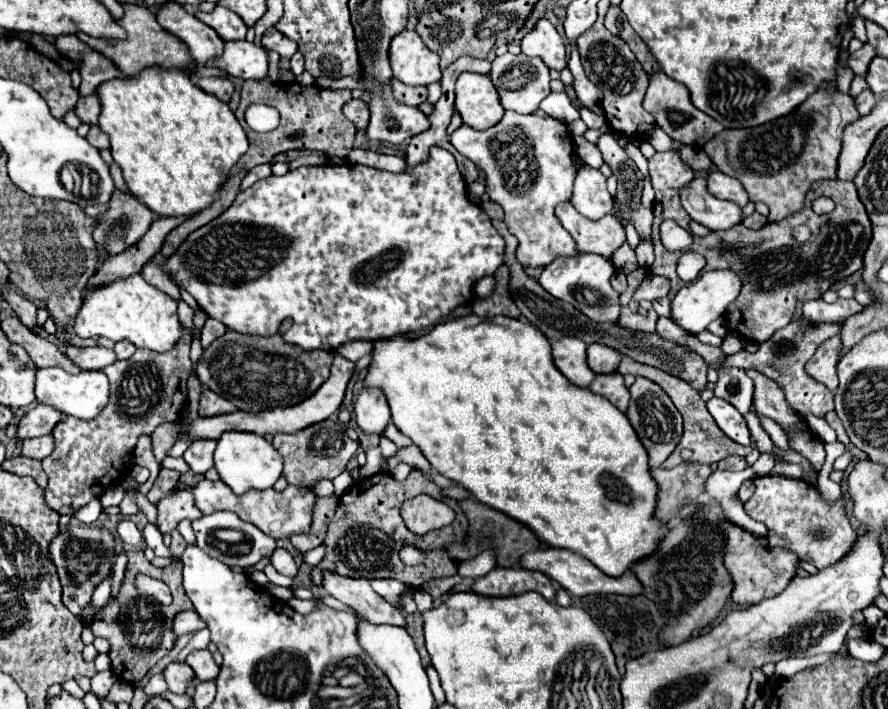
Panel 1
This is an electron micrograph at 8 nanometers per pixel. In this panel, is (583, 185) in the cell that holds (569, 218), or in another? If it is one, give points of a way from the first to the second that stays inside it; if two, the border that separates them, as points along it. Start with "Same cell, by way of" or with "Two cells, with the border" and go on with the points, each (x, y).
Two cells, with the border (570, 201), (572, 206), (575, 206), (582, 216), (590, 220), (600, 220), (606, 214), (612, 213)

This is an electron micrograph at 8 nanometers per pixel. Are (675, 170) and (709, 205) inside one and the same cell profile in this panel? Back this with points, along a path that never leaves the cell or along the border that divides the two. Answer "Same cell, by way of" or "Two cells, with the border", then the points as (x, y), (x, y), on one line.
Two cells, with the border (691, 220), (690, 215), (682, 206), (680, 192), (682, 191), (682, 188), (686, 186), (686, 184), (689, 184), (695, 177)

